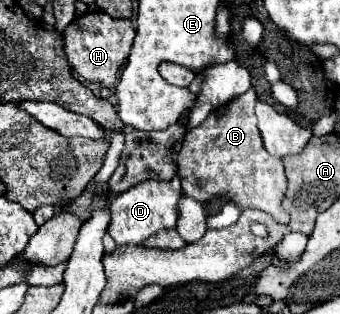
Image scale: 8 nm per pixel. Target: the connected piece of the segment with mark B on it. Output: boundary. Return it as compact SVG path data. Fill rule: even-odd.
M251 88L221 110L209 114L199 126L191 128L179 150L177 174L183 194L197 202L207 202L213 196L227 196L239 210L263 210L277 222L287 224L289 214L281 206L287 190L287 176L281 158L271 156L263 146L255 118L255 102L257 96Z

